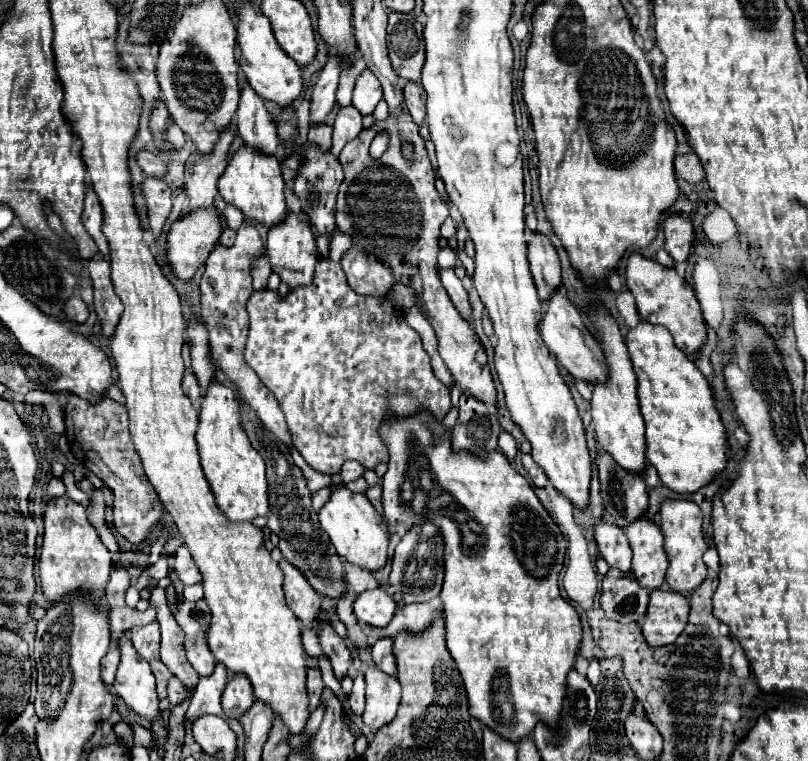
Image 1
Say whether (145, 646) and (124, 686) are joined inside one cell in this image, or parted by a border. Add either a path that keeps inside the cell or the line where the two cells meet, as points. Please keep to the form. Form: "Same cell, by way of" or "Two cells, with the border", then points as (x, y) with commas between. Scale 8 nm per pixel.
Two cells, with the border (131, 629), (131, 643), (134, 645), (135, 651), (150, 663), (155, 676), (159, 699)

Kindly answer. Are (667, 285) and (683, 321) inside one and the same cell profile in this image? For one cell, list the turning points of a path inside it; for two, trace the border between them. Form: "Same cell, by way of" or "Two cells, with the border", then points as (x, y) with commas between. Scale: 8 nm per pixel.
Same cell, by way of (677, 301)

